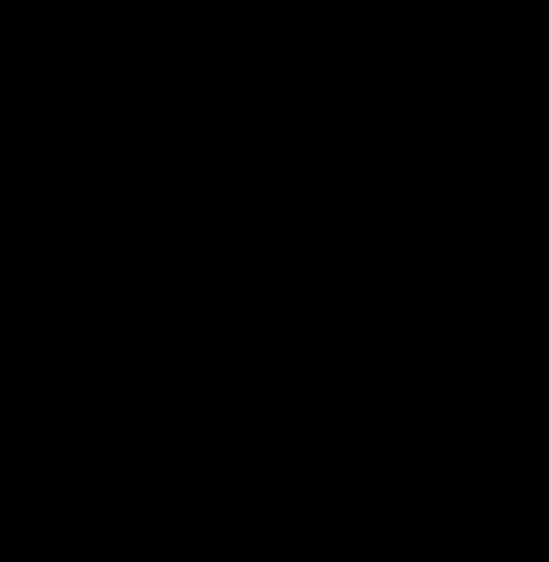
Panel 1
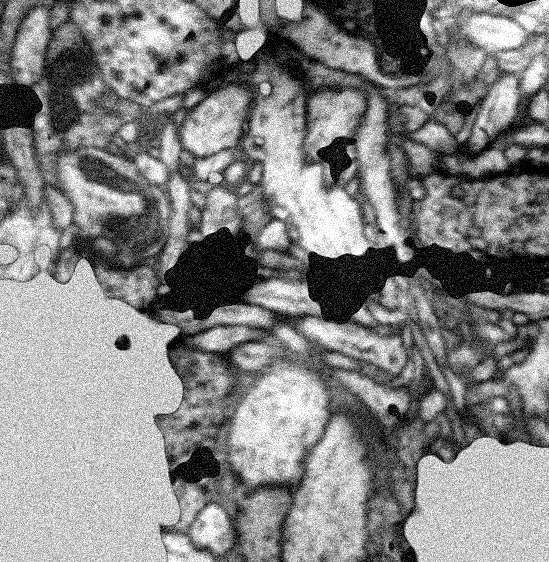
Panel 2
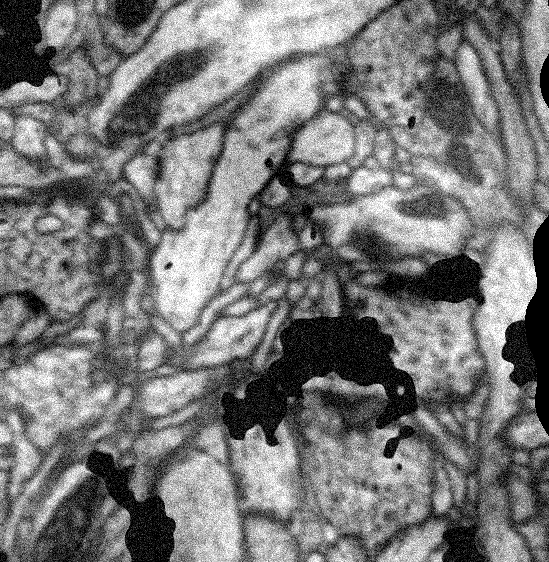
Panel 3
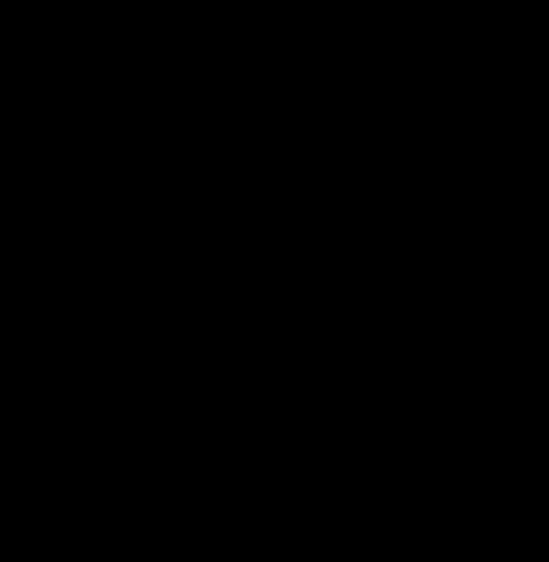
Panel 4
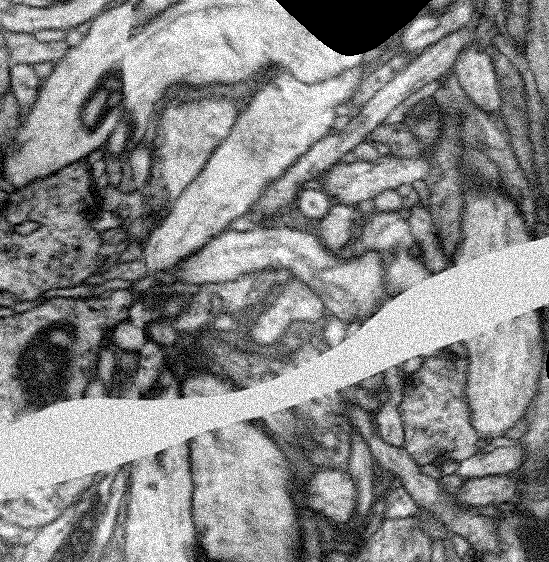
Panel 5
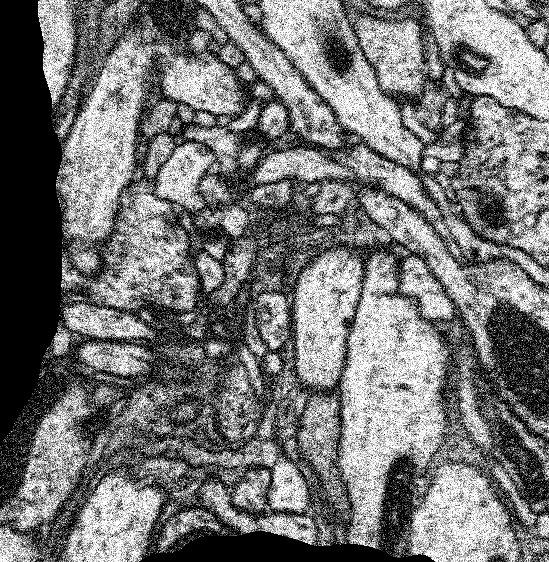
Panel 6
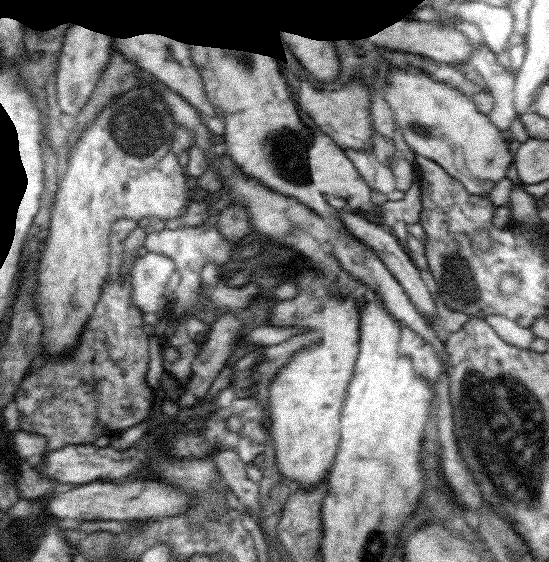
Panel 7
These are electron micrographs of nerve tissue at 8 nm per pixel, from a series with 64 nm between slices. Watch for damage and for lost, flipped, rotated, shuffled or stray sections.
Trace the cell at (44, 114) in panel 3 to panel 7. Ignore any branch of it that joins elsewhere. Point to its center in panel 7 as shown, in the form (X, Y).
(485, 103)

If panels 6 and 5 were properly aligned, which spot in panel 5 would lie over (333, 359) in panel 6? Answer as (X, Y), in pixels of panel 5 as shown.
(207, 511)

